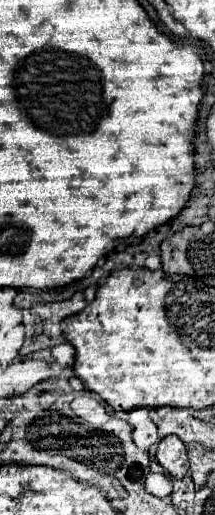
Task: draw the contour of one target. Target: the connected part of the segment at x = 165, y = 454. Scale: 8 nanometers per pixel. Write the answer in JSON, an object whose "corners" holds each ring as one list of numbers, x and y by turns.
{"corners":[[173,434,165,436,159,442,159,446,157,446,157,460,177,480,181,480,187,474,187,470,189,470,185,444]]}

